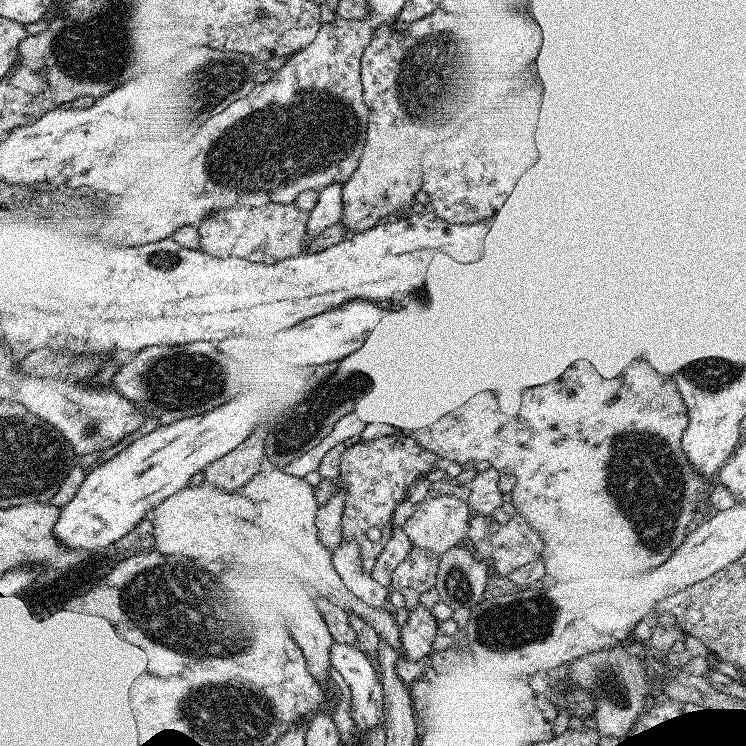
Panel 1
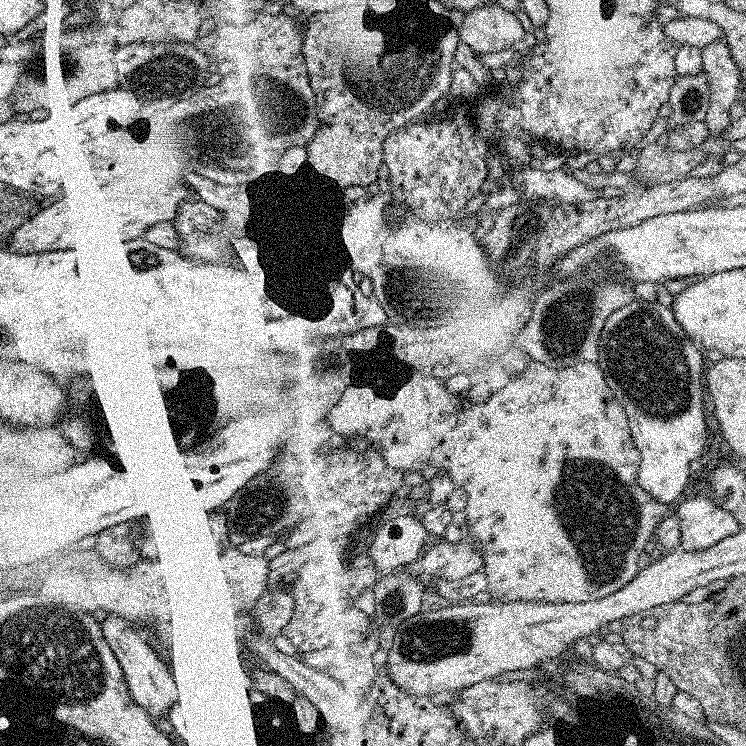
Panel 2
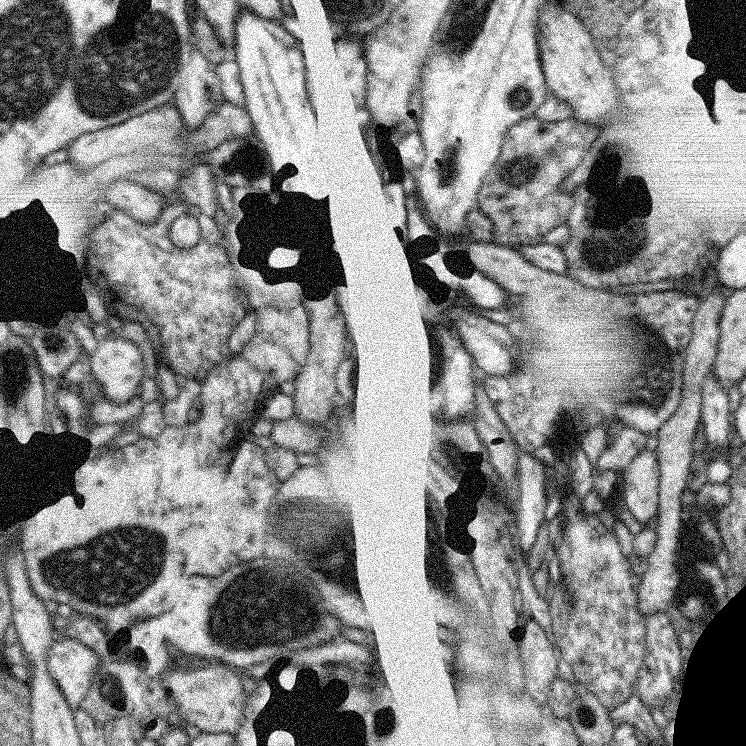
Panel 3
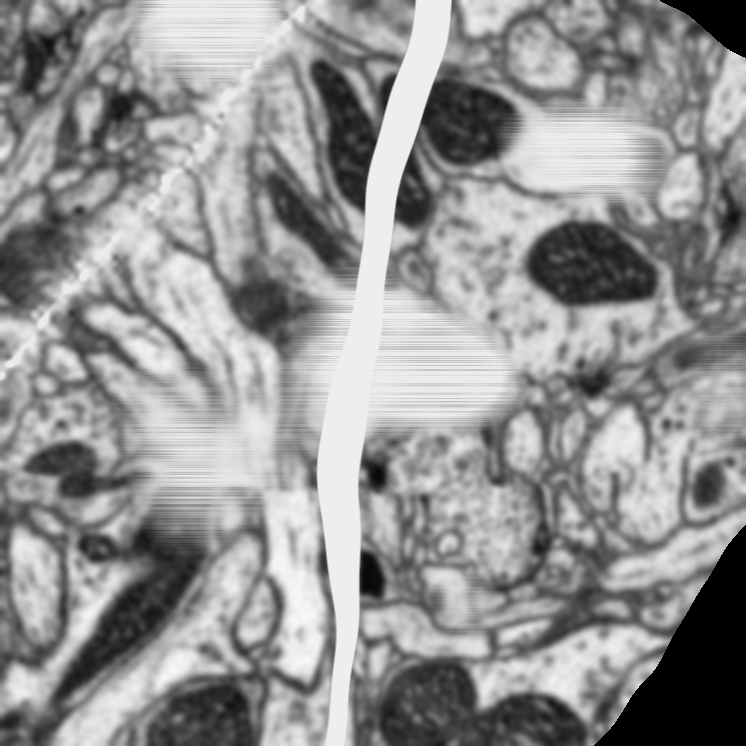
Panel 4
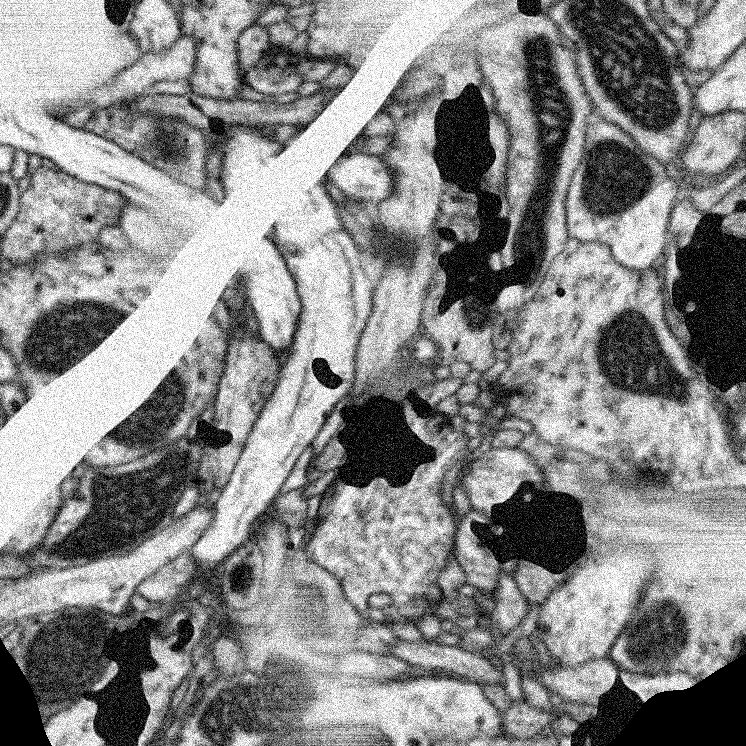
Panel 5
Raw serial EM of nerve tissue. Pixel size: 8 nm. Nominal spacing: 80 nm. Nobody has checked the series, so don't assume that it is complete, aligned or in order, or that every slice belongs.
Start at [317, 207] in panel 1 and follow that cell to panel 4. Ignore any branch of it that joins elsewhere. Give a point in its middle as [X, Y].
[63, 363]

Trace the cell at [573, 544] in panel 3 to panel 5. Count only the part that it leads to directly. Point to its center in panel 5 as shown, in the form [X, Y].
[340, 17]

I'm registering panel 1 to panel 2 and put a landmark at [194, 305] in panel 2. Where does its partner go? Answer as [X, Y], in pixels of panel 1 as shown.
[199, 300]

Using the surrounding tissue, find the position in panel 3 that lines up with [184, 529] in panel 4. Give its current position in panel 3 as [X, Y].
[444, 128]

